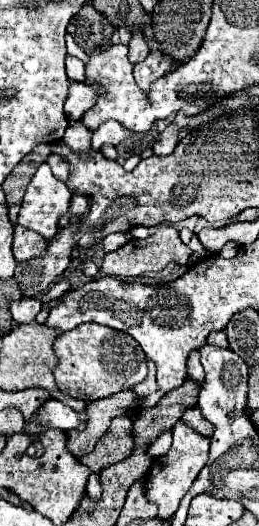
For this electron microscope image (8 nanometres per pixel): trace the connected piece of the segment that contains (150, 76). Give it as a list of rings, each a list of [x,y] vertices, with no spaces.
[[[152,49],[150,55],[142,63],[136,63],[134,65],[134,79],[136,79],[136,83],[138,83],[138,87],[142,91],[148,91],[148,87],[156,79],[160,79],[162,75],[166,75],[166,71],[170,67],[174,67],[174,61],[162,57],[158,49]]]

